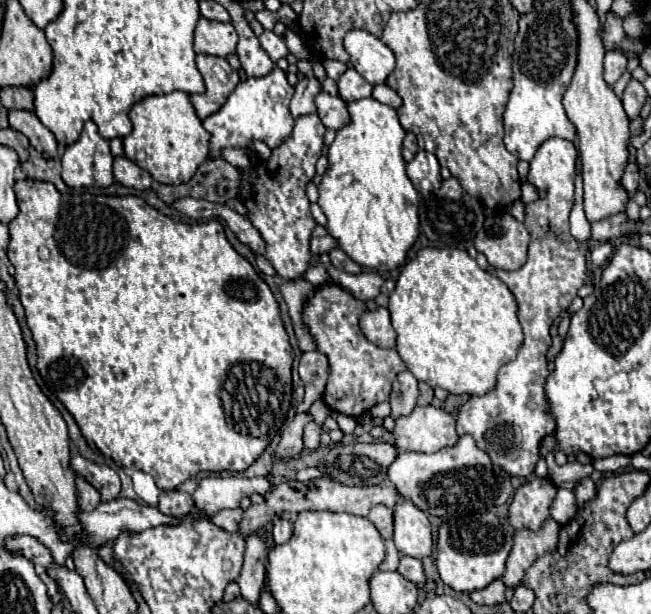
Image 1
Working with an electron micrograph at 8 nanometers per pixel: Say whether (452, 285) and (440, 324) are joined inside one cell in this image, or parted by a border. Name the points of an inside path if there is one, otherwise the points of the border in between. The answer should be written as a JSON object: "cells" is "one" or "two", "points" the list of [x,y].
{"cells":"one","points":[[449,305]]}

